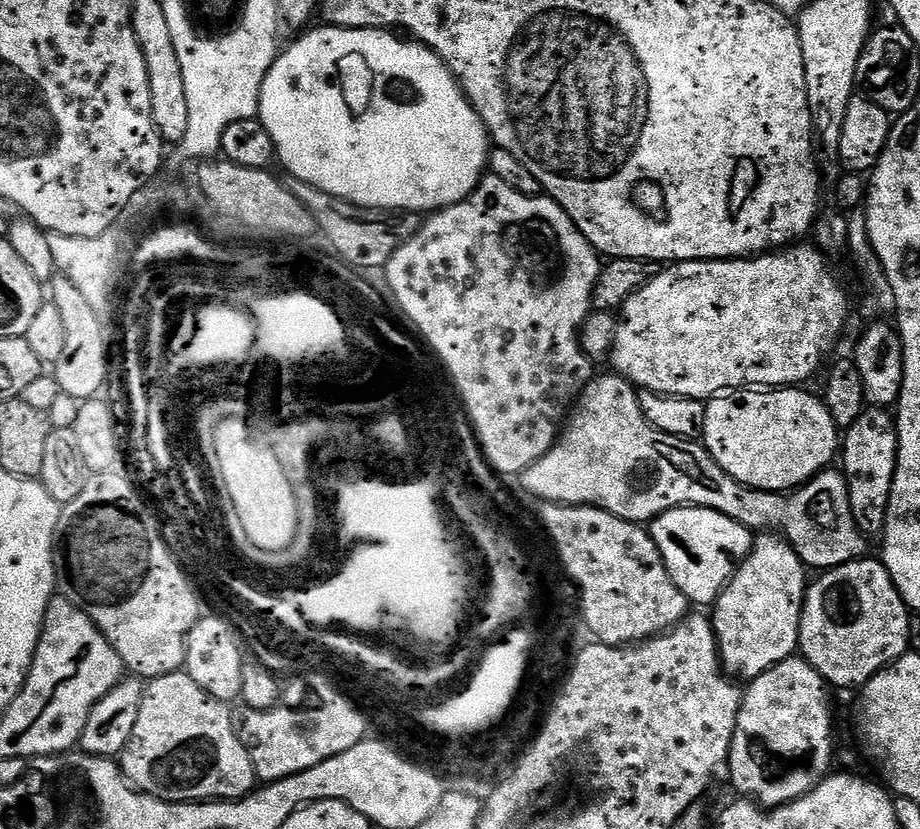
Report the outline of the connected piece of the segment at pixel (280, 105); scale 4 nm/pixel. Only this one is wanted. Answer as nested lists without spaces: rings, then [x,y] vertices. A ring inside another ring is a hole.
[[[319,26],[313,32],[305,31],[301,40],[296,40],[288,49],[281,51],[266,74],[260,91],[260,111],[258,118],[270,130],[279,163],[288,167],[289,177],[313,184],[318,190],[348,200],[363,208],[394,208],[402,212],[431,214],[439,209],[465,200],[480,183],[488,167],[490,137],[488,129],[480,120],[460,83],[452,77],[452,72],[444,65],[444,59],[415,39],[399,40],[399,35],[378,28],[333,28]]]

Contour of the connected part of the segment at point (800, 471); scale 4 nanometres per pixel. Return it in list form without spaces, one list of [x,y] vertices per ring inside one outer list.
[[[800,386],[783,388],[737,388],[711,397],[706,404],[706,426],[702,443],[714,462],[738,482],[763,492],[787,494],[825,471],[842,448],[842,432],[819,395],[811,396]]]

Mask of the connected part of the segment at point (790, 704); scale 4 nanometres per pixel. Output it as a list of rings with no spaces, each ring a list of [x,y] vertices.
[[[799,655],[791,656],[788,660],[778,662],[778,666],[766,670],[766,674],[762,674],[758,678],[751,680],[747,687],[743,689],[740,697],[738,722],[734,726],[734,738],[730,746],[726,772],[732,775],[732,784],[740,791],[739,795],[741,797],[759,804],[765,810],[781,808],[782,805],[794,802],[798,798],[805,796],[810,790],[814,790],[816,785],[825,776],[829,775],[831,768],[828,767],[832,764],[832,704],[828,701],[828,691],[830,691],[830,688],[824,677],[818,674],[818,670],[814,670],[814,666],[810,666],[807,660],[801,658]]]

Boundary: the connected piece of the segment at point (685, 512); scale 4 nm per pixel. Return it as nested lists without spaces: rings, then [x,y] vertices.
[[[691,506],[672,508],[657,516],[651,521],[650,531],[674,586],[682,590],[692,606],[715,605],[732,575],[750,554],[754,539],[752,529],[734,522],[734,518],[726,518],[726,514],[718,510]]]

